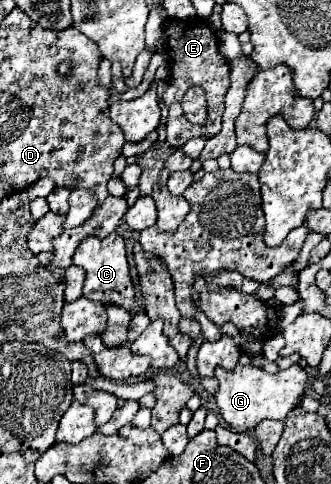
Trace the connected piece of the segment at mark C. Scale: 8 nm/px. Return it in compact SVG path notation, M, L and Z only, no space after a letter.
M112 232L102 240L96 236L88 236L76 248L72 262L86 270L86 280L84 280L84 296L86 298L98 300L102 304L116 304L126 310L134 308L134 286L132 286L132 278L130 278L130 270L128 270L124 240L118 232Z

